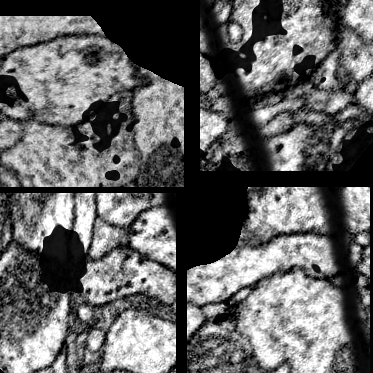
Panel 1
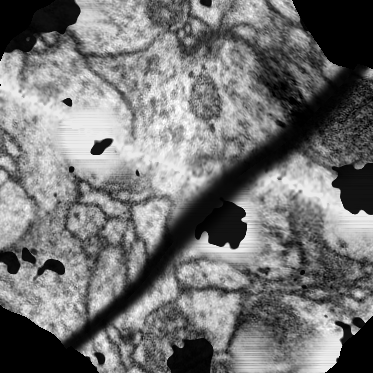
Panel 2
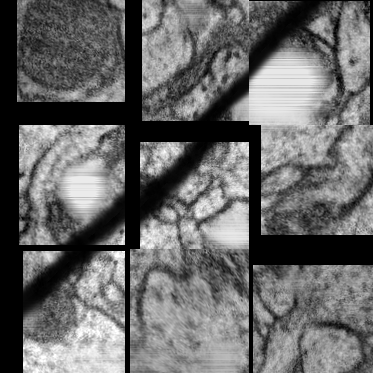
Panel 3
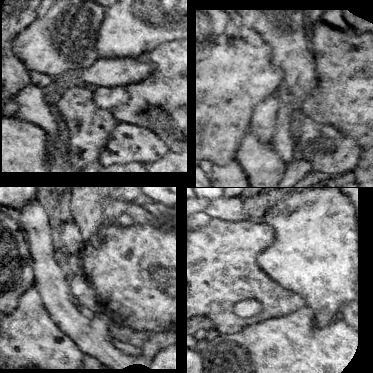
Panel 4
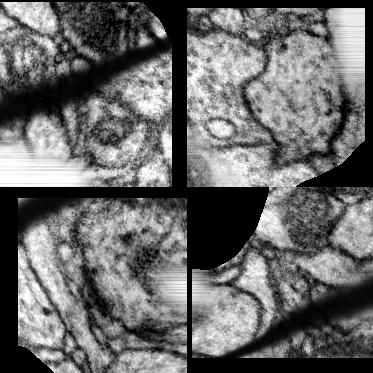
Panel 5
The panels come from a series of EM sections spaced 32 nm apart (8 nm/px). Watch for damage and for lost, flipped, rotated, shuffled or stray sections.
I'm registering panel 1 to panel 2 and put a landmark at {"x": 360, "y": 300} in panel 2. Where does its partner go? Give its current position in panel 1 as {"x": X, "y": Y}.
{"x": 64, "y": 364}

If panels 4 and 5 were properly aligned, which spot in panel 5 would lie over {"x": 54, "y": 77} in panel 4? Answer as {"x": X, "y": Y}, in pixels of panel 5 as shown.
{"x": 277, "y": 253}

